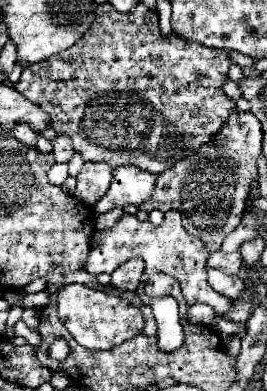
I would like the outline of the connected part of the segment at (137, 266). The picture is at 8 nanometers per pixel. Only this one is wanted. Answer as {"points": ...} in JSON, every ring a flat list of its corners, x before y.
{"points":[[132,257,124,265,120,265,116,273,112,273,112,285,120,291,136,291,142,271,144,271,144,261,140,261,140,257]]}

